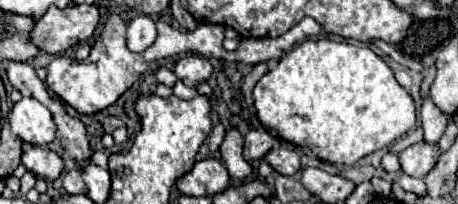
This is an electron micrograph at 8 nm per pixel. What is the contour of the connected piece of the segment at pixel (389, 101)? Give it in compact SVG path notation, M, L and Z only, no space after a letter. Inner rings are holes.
M328 38L306 40L282 56L276 68L266 72L252 92L258 120L274 128L286 142L312 150L330 164L352 166L356 160L392 144L416 126L416 108L412 96L396 82L390 66L368 46L352 46Z

